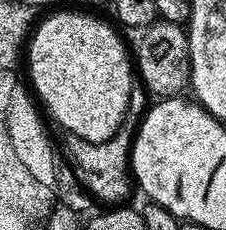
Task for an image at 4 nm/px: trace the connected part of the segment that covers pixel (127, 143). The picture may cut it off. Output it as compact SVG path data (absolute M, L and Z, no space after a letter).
M134 85L130 93L130 103L126 109L124 120L120 128L111 138L103 142L89 142L83 138L78 138L75 134L63 133L62 150L66 162L69 163L74 174L78 177L87 193L93 195L102 204L122 204L132 190L132 167L130 165L130 151L134 144L134 136L138 129L138 123L142 120L142 115L148 109L148 94L141 85Z

